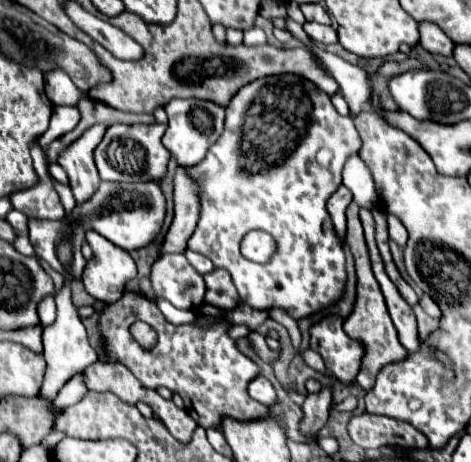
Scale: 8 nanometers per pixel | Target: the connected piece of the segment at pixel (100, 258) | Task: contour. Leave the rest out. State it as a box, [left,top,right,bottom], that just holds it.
[83,229,137,303]

